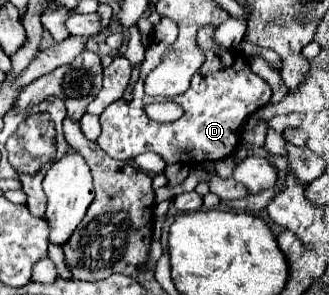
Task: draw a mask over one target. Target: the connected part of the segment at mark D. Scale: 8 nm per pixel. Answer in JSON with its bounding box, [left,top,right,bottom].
[97,17,271,165]

